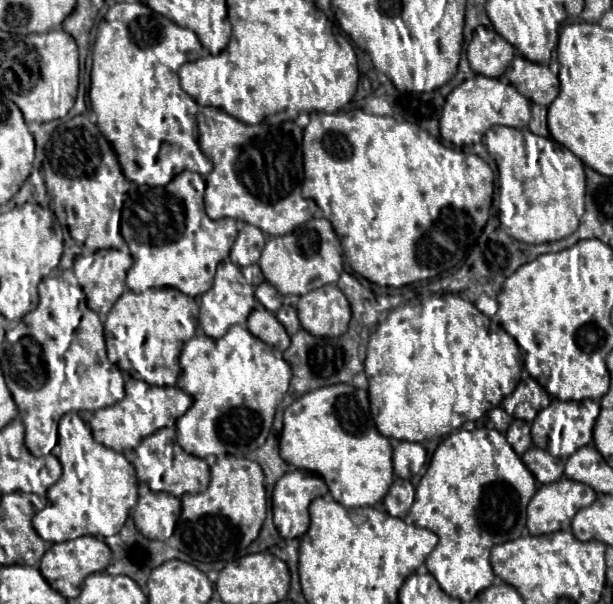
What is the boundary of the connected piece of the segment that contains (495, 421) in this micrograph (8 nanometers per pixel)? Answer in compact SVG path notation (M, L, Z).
M498 406L498 408L492 408L492 410L488 412L488 424L490 424L494 430L502 432L502 434L508 430L510 422L512 422L512 416L506 414L504 408L500 408L500 406Z

